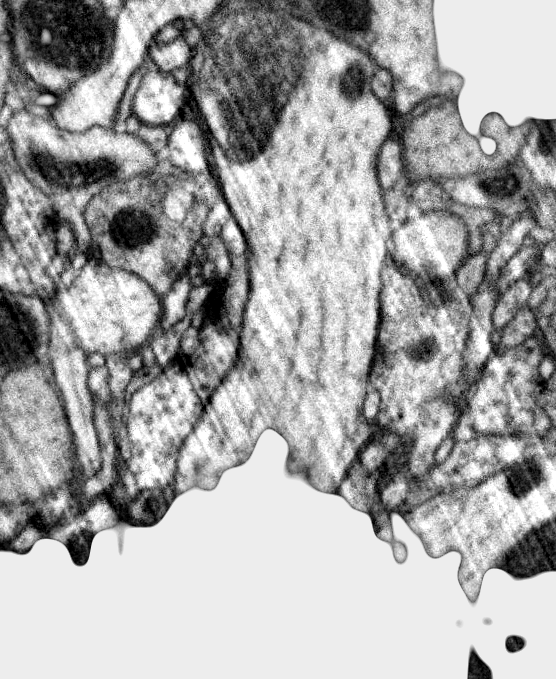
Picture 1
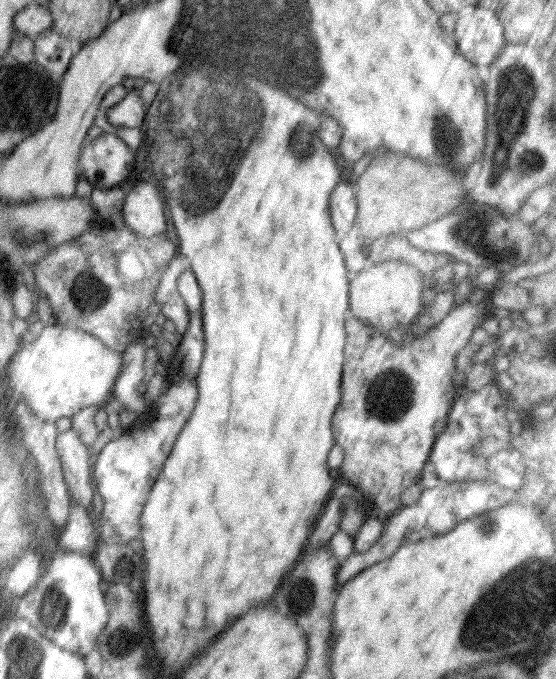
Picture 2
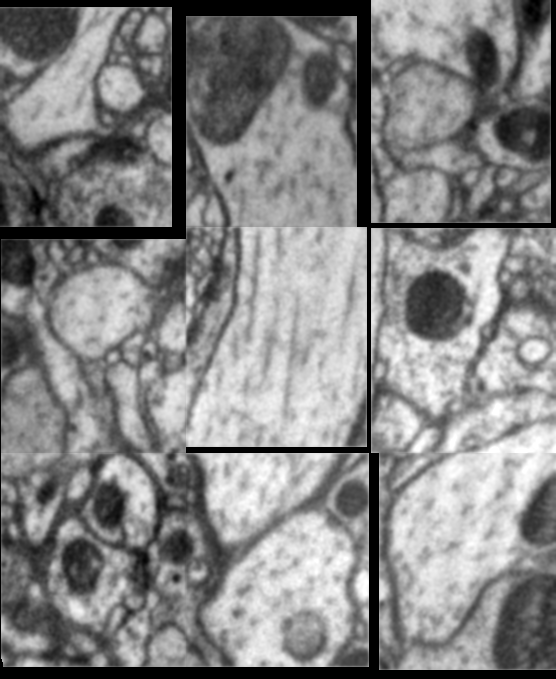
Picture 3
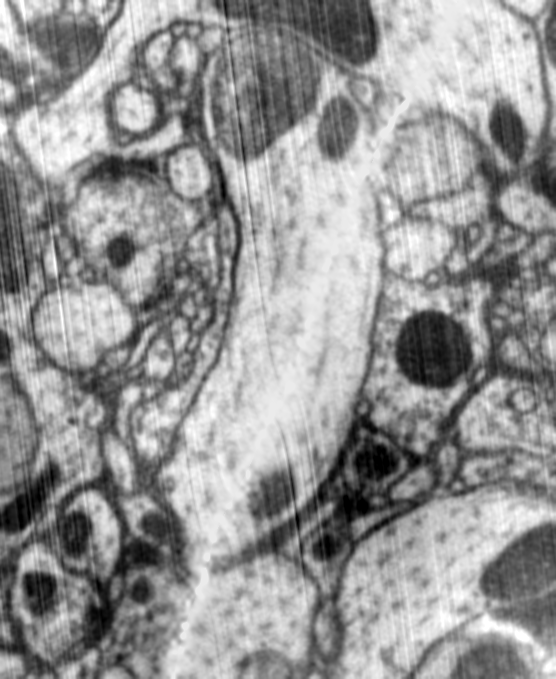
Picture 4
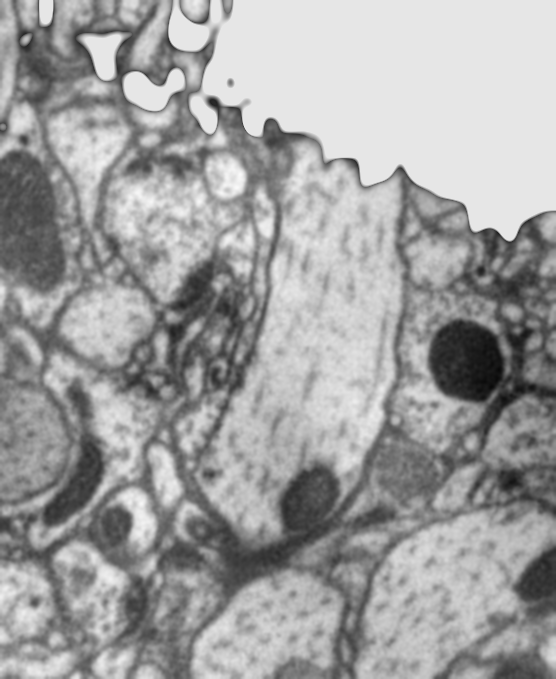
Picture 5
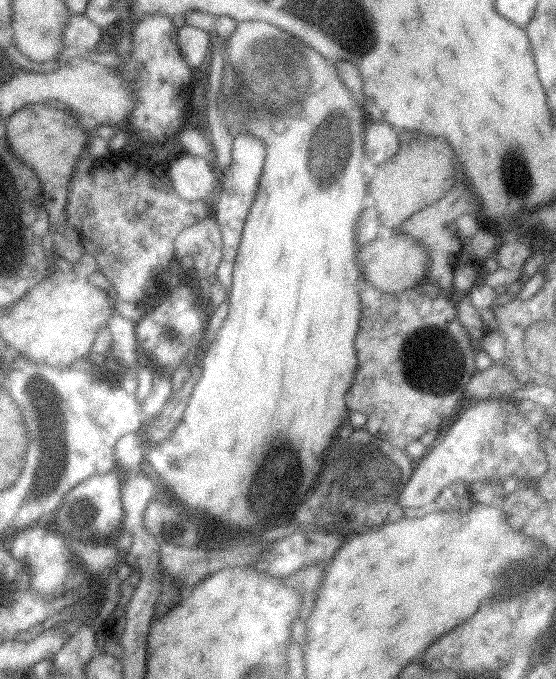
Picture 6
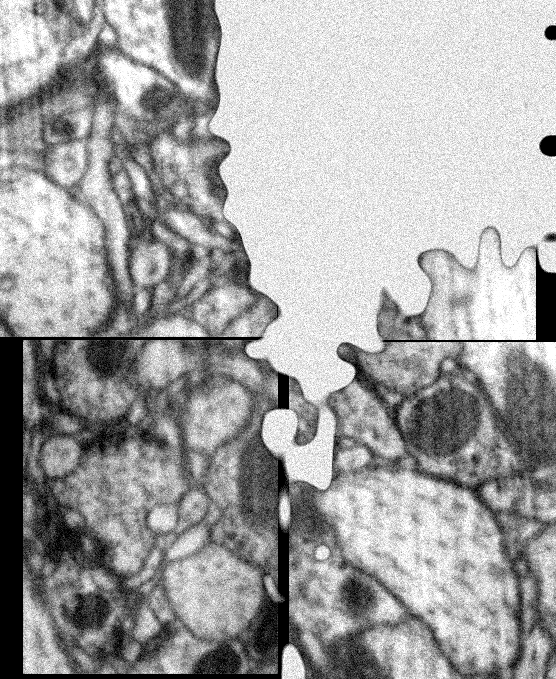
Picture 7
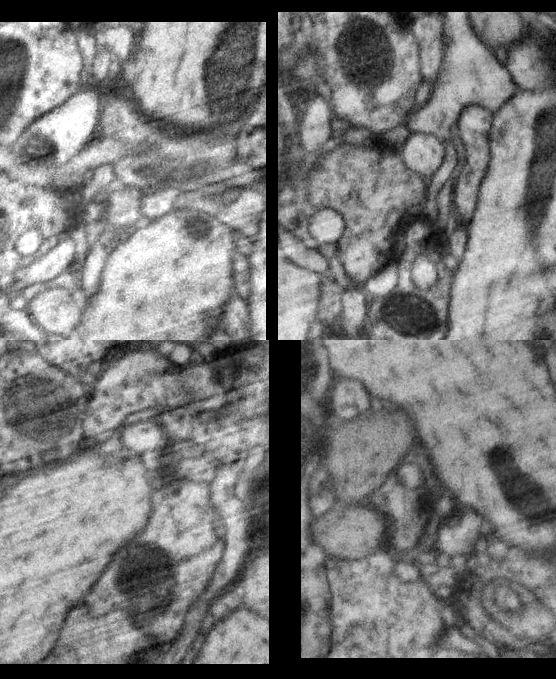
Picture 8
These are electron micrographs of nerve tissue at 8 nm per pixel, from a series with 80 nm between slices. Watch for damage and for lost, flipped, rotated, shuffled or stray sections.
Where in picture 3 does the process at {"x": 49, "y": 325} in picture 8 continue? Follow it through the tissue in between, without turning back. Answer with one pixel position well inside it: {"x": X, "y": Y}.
{"x": 170, "y": 657}

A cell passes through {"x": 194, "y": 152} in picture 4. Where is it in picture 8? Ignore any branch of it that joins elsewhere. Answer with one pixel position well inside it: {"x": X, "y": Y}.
{"x": 423, "y": 153}

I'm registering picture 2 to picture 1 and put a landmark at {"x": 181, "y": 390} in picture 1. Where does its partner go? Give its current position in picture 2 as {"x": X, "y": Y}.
{"x": 148, "y": 448}

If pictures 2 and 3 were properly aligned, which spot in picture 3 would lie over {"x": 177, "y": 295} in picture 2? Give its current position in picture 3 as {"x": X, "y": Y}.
{"x": 205, "y": 226}

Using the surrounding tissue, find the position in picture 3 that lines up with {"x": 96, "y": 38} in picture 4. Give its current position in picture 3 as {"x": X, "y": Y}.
{"x": 66, "y": 22}

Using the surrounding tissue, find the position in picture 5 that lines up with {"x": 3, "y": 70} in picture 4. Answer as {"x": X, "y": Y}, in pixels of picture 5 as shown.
{"x": 37, "y": 70}

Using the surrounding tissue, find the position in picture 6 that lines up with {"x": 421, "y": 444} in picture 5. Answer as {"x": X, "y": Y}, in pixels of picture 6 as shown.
{"x": 386, "y": 442}

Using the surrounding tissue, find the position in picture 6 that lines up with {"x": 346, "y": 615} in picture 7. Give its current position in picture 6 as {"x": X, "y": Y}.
{"x": 468, "y": 664}

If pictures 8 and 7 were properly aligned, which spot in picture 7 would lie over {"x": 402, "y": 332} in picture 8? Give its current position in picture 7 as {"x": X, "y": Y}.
{"x": 94, "y": 634}

